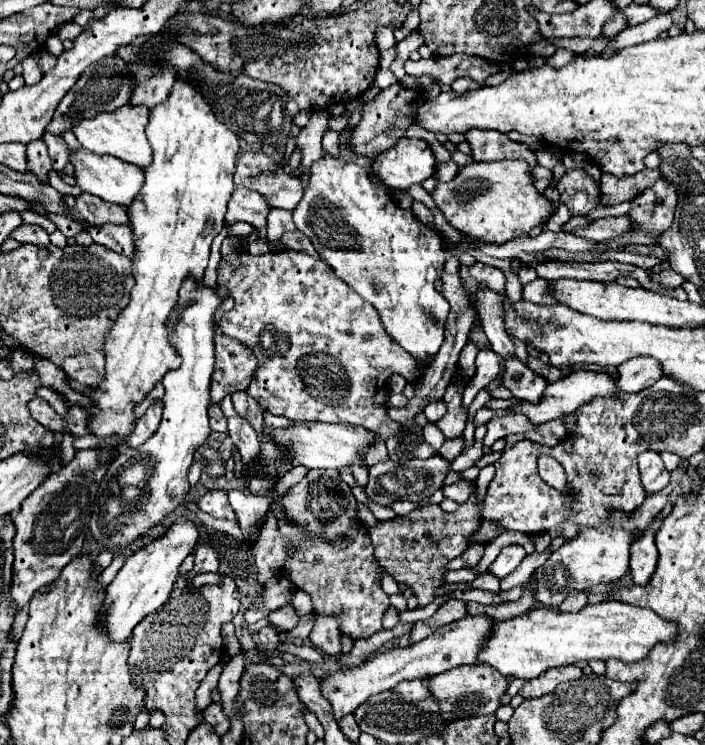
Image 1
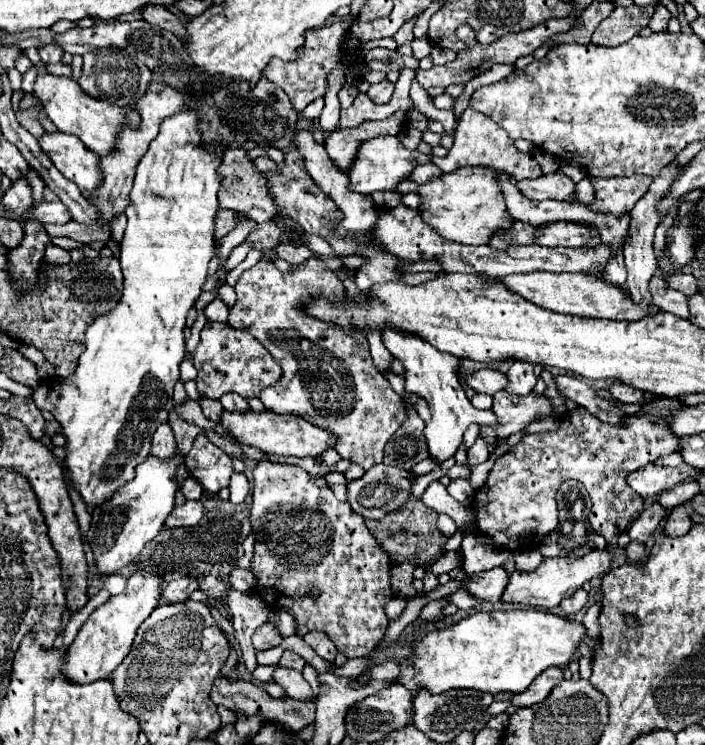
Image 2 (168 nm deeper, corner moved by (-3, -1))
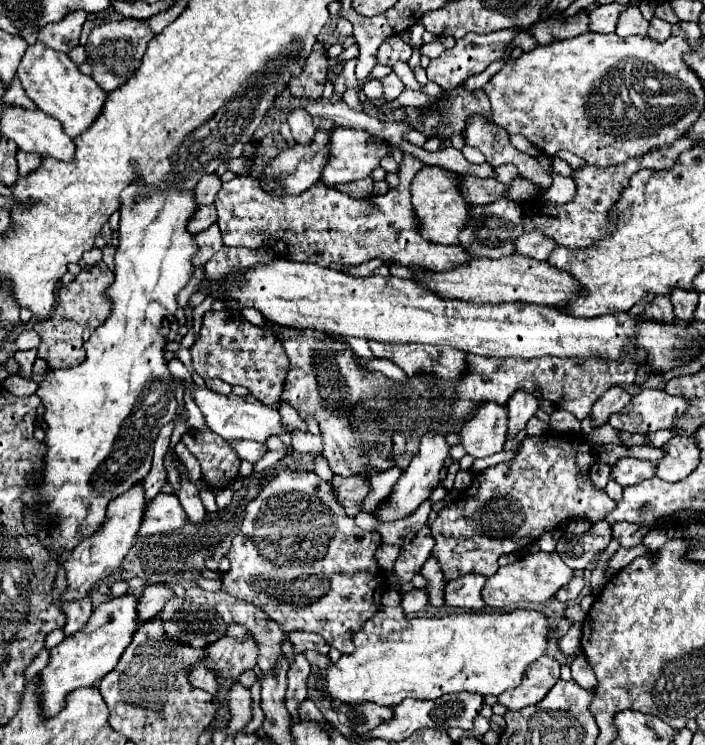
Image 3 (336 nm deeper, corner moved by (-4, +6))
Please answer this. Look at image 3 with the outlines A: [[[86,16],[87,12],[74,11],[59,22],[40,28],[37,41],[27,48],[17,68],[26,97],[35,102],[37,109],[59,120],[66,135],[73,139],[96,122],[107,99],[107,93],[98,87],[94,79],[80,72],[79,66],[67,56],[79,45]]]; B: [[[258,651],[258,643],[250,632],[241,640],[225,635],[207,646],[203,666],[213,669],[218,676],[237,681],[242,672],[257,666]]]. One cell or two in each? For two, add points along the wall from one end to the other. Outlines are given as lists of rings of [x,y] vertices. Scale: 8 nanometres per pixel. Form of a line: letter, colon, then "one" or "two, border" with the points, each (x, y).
A: two, border (36, 41), (52, 49), (67, 54)
B: one

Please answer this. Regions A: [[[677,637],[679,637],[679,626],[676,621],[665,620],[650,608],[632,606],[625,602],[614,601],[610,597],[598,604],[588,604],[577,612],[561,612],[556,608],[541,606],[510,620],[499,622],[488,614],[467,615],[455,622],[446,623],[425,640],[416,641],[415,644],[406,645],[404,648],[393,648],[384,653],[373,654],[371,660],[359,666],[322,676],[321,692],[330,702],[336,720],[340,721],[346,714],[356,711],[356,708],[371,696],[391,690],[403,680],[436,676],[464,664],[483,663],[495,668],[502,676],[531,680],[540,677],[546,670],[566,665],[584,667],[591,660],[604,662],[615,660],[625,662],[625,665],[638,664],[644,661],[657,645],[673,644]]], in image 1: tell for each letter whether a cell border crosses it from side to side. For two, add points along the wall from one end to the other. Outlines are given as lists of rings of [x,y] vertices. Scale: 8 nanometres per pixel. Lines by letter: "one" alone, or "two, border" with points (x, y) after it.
A: two, border (498, 622), (493, 627), (491, 638), (479, 652), (476, 659), (477, 662)

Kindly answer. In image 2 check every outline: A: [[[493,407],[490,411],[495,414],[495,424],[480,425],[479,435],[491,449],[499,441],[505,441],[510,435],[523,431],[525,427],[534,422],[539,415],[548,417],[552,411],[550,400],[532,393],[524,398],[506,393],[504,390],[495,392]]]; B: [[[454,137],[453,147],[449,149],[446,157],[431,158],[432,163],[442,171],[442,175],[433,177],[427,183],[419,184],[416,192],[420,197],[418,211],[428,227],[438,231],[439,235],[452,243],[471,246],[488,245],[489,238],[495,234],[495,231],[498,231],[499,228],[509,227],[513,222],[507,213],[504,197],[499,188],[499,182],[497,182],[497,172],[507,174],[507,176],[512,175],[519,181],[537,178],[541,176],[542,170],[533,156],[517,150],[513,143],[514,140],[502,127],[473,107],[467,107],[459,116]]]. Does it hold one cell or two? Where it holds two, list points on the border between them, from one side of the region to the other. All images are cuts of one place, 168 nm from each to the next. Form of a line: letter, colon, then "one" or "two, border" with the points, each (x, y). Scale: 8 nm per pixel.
A: one
B: two, border (496, 172), (485, 166), (463, 166), (442, 173)

